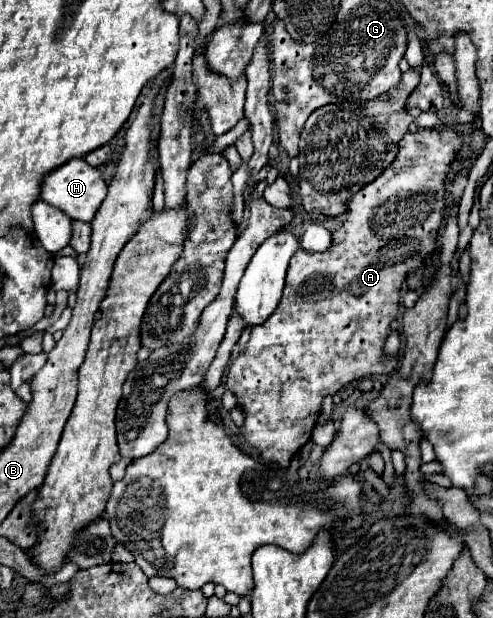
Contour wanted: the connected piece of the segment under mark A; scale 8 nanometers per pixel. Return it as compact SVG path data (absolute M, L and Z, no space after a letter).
M451 129L407 131L399 141L399 153L393 165L351 199L349 217L335 231L333 245L323 253L297 249L291 257L281 305L277 305L265 325L251 329L247 349L233 359L223 381L223 387L237 397L237 407L245 413L241 435L261 451L263 459L287 469L291 457L311 439L325 395L335 395L355 379L391 373L397 367L397 357L383 357L381 349L391 331L389 323L397 317L401 283L411 269L423 263L423 257L437 249L437 229L441 227L447 205L443 181L461 145L459 135Z

